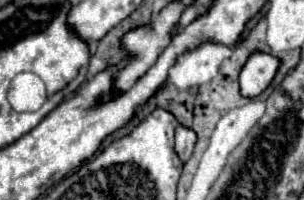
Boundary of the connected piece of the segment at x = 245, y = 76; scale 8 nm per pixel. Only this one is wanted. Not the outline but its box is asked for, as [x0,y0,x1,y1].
[240,52,280,98]

